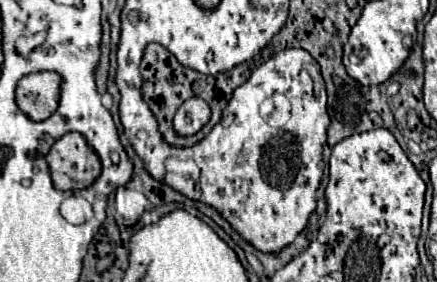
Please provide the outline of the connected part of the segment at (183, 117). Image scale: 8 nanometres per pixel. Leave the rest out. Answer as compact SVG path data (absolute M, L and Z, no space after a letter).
M193 96L187 102L183 102L173 118L173 130L179 136L193 136L197 134L211 118L211 110L207 102Z

